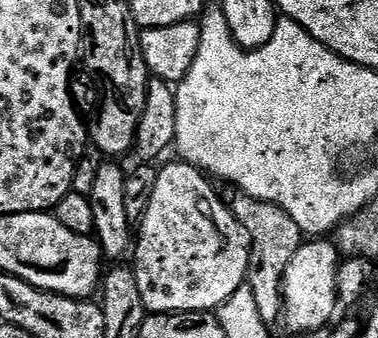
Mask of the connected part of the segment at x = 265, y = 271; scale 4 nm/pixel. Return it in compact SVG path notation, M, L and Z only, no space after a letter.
M237 190L231 193L231 196L225 197L226 205L250 239L248 286L256 298L256 310L260 310L260 318L273 322L277 316L279 319L283 315L282 280L286 277L288 262L292 262L292 254L296 254L296 250L304 243L304 234L300 226L296 226L296 222L292 222L292 218L280 210L280 206L257 200Z

